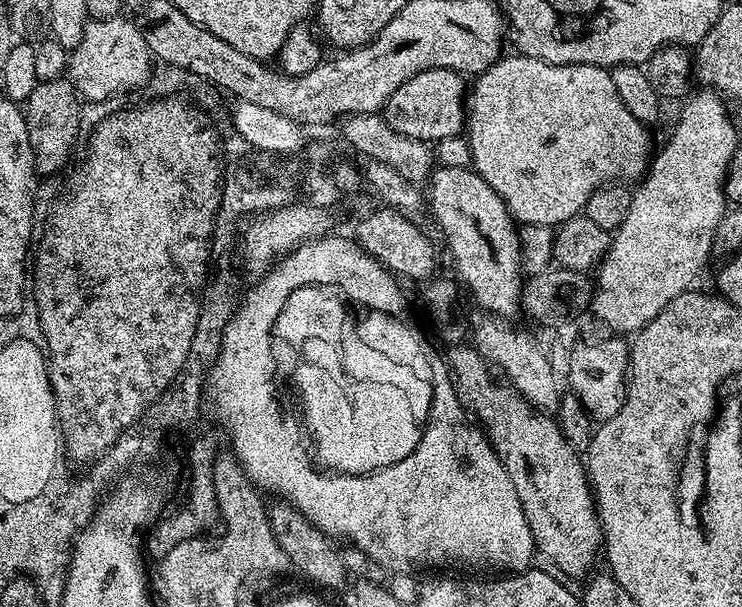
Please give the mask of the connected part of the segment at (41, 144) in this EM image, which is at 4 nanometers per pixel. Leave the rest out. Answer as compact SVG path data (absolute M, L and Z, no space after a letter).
M68 78L40 81L34 94L23 101L22 111L26 130L30 134L32 155L36 158L36 170L41 177L52 176L72 156L72 147L80 136L81 97Z

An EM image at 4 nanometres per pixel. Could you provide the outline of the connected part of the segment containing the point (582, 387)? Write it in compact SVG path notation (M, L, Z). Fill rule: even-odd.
M612 338L616 340L596 340L593 344L580 344L568 356L568 384L570 392L581 400L582 406L596 422L603 422L614 418L618 410L624 405L624 393L626 391L626 377L630 372L630 344L624 338Z

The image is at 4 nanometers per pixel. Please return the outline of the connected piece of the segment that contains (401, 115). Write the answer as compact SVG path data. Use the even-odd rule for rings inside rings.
M427 68L422 74L414 74L384 105L382 115L398 134L406 134L415 140L435 142L442 138L459 136L466 128L465 77L449 68Z

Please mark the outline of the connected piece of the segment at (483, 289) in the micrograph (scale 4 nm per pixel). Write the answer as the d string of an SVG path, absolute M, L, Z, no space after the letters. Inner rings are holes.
M437 167L427 181L427 188L426 204L432 207L432 216L448 243L459 283L468 287L469 294L484 307L485 313L512 318L521 311L522 269L518 225L508 207L472 168Z

